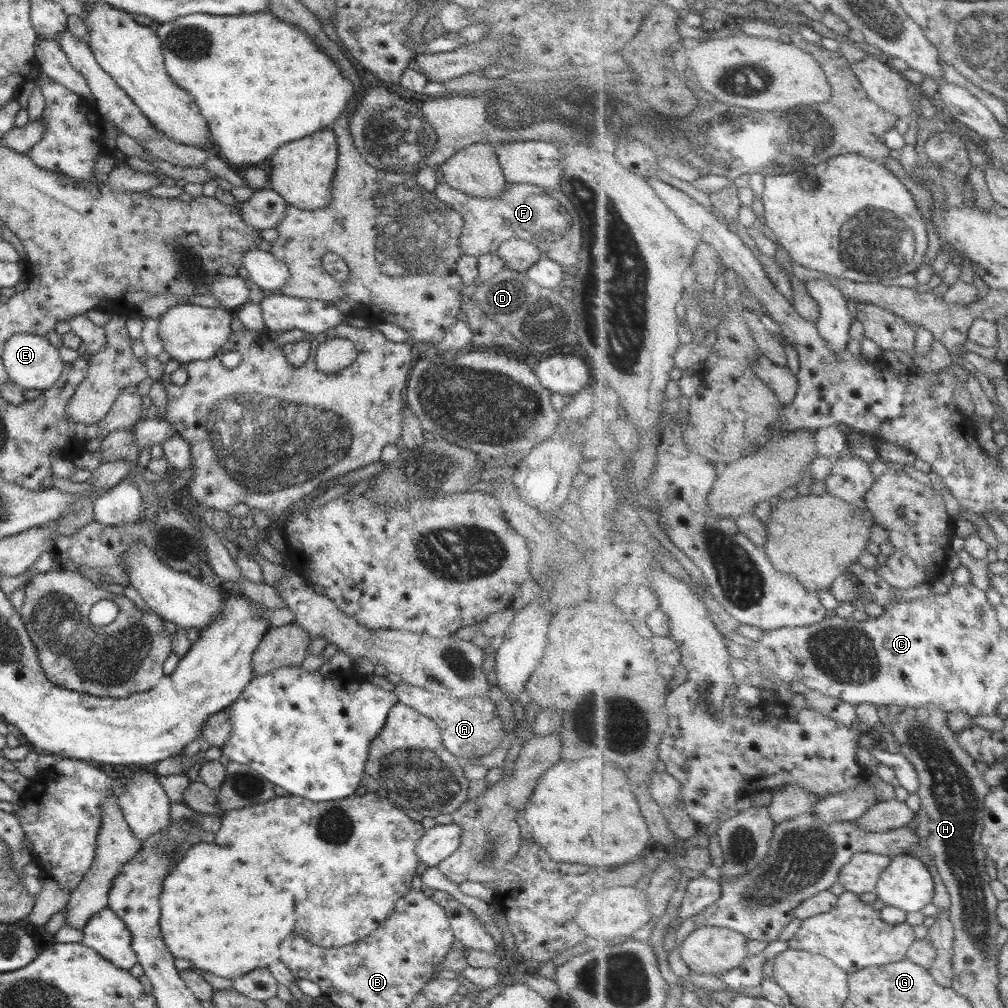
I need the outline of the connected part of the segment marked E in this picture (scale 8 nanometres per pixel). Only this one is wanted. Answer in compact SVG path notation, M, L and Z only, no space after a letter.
M28 333L15 334L8 340L1 361L10 381L24 390L41 392L45 392L56 384L65 367L59 350L46 337Z

